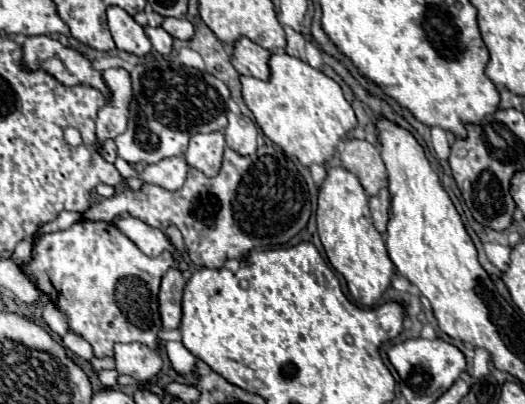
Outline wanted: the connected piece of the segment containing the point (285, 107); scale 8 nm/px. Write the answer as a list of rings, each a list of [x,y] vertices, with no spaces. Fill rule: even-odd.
[[[285,52],[271,54],[269,70],[269,80],[241,76],[243,100],[253,112],[255,122],[267,138],[271,138],[285,154],[295,156],[303,166],[327,162],[333,156],[337,142],[357,124],[355,112],[345,100],[341,86],[321,70],[311,68],[307,62]]]

